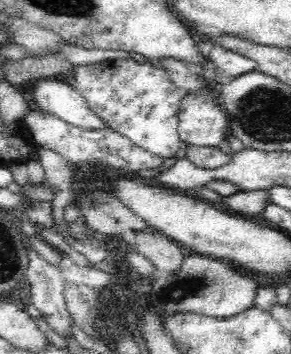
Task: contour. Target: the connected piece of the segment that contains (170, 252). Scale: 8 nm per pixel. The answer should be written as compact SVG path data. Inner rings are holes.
M149 230L134 231L134 235L135 244L125 244L125 247L149 259L161 275L175 274L181 268L185 255L175 241L165 236L155 237Z

